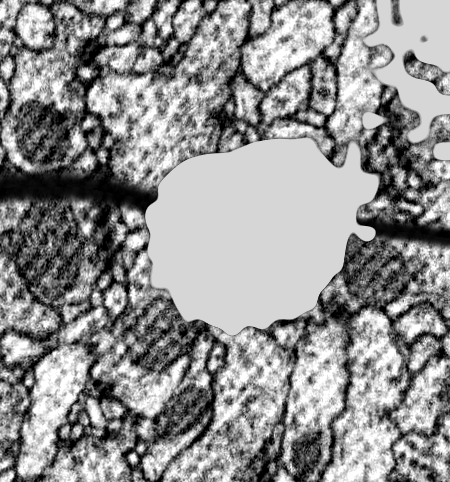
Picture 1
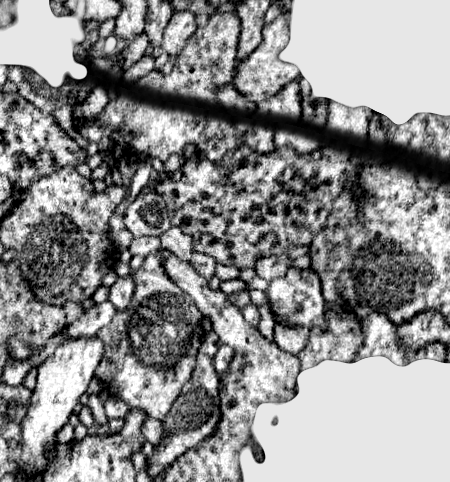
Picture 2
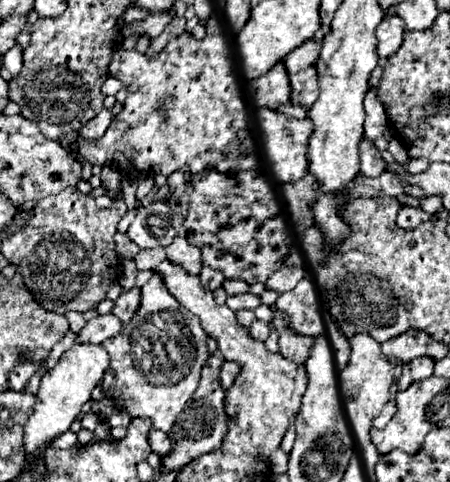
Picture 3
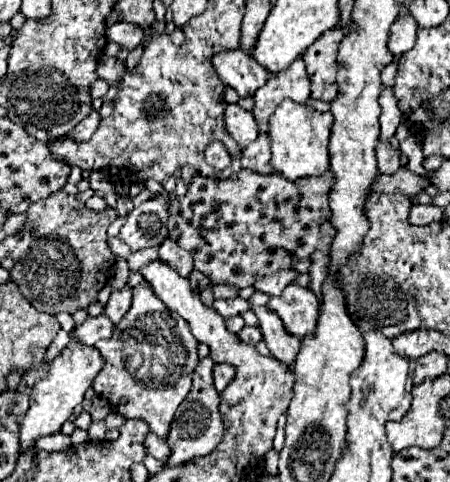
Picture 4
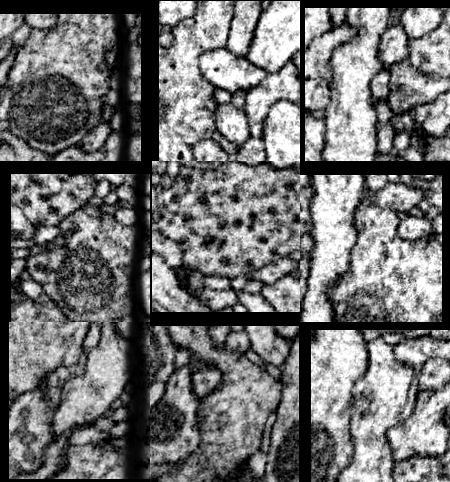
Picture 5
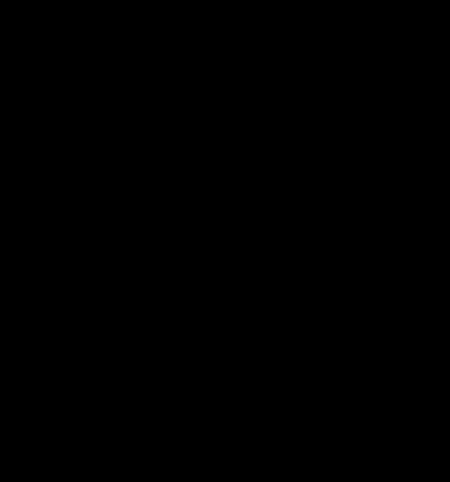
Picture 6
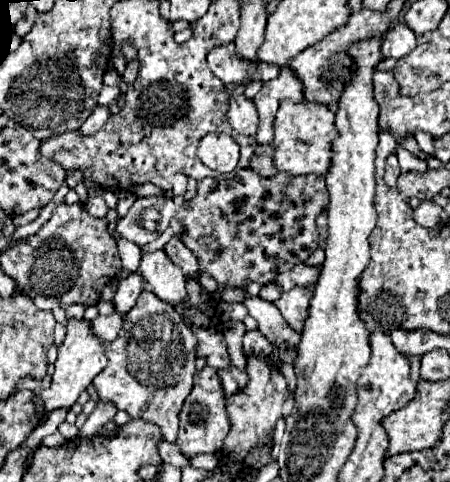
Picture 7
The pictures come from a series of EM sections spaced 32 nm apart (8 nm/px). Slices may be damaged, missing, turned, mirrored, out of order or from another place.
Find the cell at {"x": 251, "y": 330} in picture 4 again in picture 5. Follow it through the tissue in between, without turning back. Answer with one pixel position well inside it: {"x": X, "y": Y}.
{"x": 237, "y": 342}

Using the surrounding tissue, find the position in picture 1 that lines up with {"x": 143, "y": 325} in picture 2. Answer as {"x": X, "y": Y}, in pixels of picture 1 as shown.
{"x": 138, "y": 331}

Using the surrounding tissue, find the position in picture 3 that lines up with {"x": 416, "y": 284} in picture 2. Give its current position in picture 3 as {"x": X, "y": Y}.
{"x": 399, "y": 308}

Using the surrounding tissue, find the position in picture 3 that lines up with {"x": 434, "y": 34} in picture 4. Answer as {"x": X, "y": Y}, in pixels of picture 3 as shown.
{"x": 421, "y": 38}

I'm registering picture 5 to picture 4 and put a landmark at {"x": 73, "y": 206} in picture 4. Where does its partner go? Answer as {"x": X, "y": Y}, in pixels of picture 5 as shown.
{"x": 102, "y": 218}

